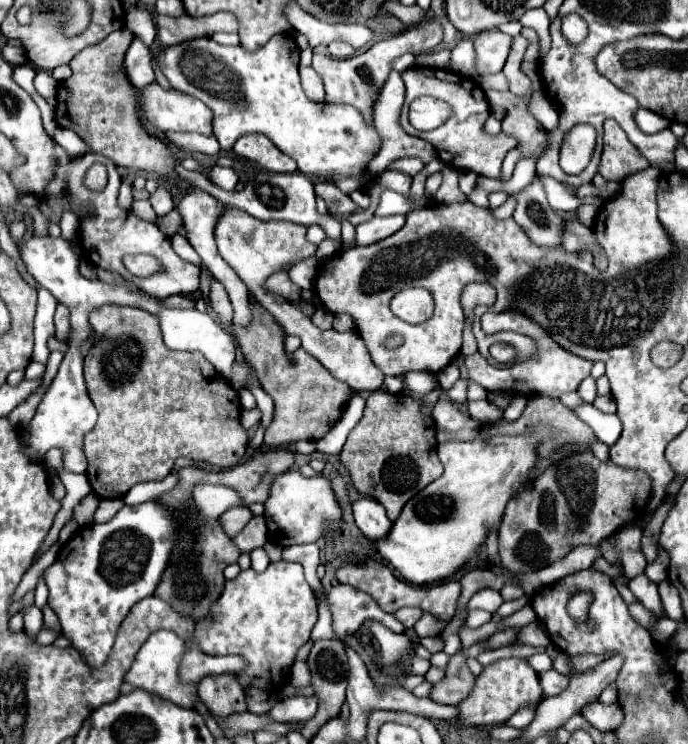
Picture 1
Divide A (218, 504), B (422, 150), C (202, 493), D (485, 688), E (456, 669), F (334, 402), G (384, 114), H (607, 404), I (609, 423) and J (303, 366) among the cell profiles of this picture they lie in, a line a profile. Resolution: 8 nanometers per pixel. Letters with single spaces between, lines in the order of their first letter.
A C
B G
D
E
F J
H
I

